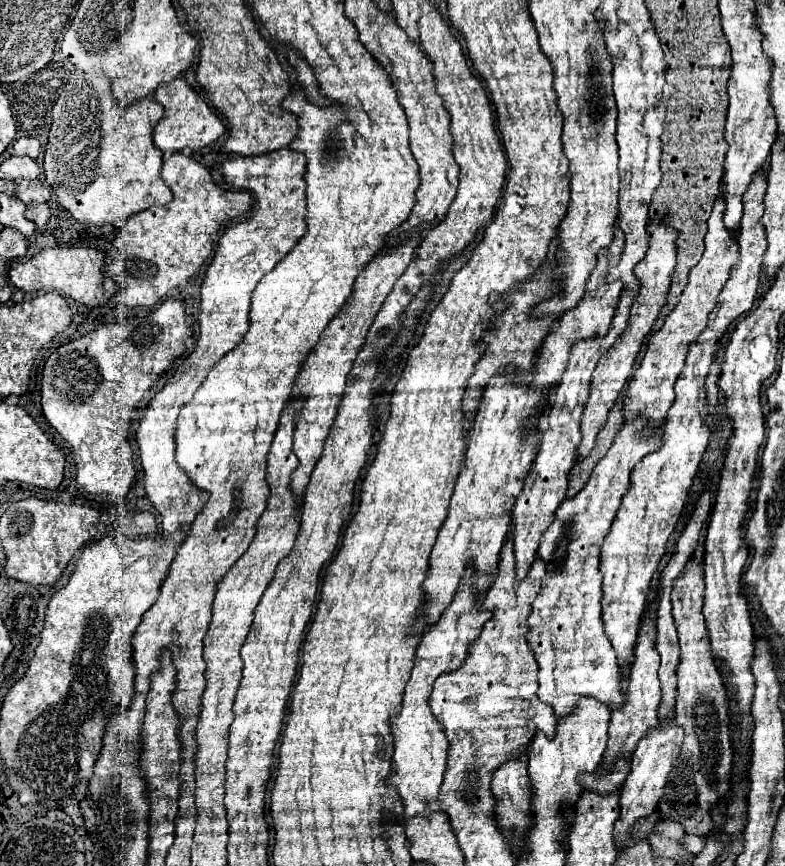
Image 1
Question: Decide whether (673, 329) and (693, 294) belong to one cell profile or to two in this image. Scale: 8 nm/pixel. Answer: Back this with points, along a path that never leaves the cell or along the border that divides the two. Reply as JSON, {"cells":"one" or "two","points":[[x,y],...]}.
{"cells":"one","points":[[683,310]]}

